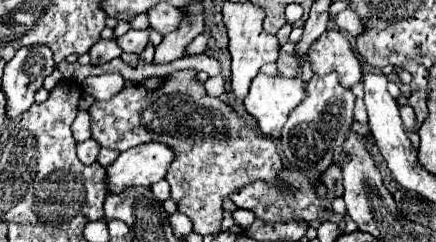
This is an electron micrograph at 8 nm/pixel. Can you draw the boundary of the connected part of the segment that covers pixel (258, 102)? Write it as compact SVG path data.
M260 73L244 97L244 107L258 121L264 135L280 139L282 125L302 99L306 99L306 83L300 77L288 79L280 73L274 77Z

